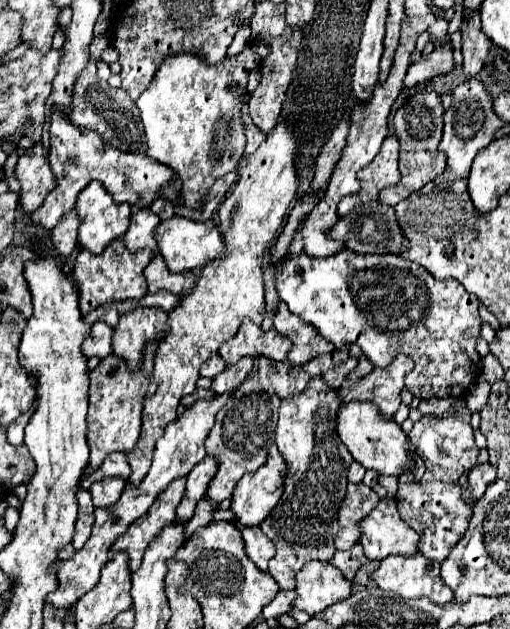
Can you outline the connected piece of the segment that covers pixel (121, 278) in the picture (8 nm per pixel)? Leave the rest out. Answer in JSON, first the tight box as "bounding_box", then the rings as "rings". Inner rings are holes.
{"bounding_box":[72,239,154,315],"rings":[[[114,239],[100,255],[92,255],[86,249],[80,249],[72,277],[80,285],[80,311],[82,315],[98,309],[102,303],[114,303],[114,301],[124,301],[124,299],[142,299],[146,289],[146,279],[144,279],[144,267],[150,263],[154,257],[154,251],[142,249],[136,253],[130,253],[122,239]]]}

